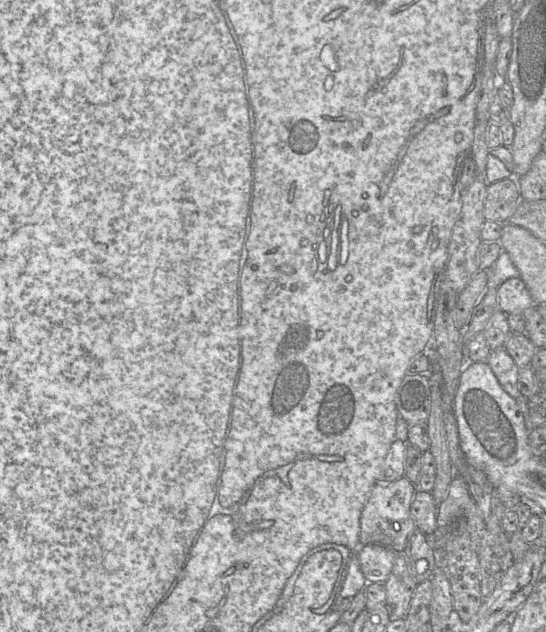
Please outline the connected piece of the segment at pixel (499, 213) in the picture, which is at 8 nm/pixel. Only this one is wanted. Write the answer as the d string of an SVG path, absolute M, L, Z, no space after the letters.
M506 178L488 184L484 207L485 220L507 223L521 201L516 178Z

